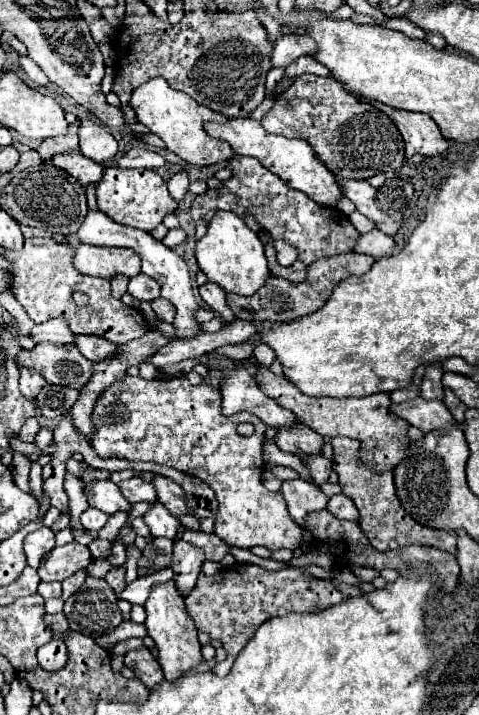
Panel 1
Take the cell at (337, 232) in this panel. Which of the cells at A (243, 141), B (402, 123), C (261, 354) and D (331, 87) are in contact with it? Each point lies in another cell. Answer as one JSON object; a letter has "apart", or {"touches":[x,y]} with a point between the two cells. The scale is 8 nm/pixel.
{"A":{"touches":[284,181]},"B":"apart","C":"apart","D":"apart"}

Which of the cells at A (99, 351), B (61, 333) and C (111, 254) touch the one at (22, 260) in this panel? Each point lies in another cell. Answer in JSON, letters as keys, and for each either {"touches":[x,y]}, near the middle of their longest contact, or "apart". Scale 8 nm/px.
{"A":{"touches":[98,335]},"B":{"touches":[61,320]},"C":{"touches":[85,273]}}

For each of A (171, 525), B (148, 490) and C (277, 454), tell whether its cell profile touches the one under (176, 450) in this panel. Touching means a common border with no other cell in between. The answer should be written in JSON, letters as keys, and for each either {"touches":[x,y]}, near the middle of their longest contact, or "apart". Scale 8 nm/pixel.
{"A":"apart","B":"apart","C":{"touches":[261,453]}}

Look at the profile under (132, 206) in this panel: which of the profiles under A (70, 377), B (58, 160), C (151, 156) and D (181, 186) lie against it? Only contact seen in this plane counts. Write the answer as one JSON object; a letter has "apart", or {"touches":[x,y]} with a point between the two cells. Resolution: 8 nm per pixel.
{"A":"apart","B":{"touches":[102,175]},"C":{"touches":[131,168]},"D":{"touches":[170,193]}}

